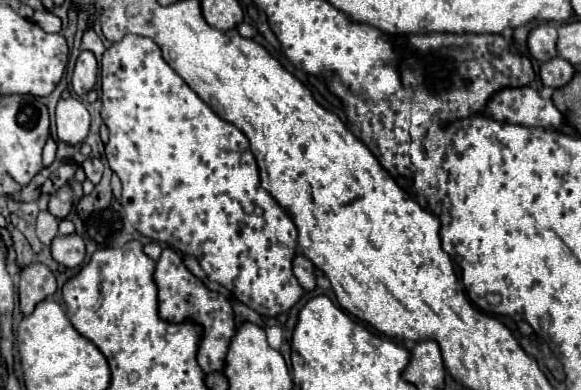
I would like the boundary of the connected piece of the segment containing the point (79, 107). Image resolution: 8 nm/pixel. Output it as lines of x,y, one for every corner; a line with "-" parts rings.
73,97
71,108
57,108
56,131
60,141
76,145
88,135
90,115
85,106

